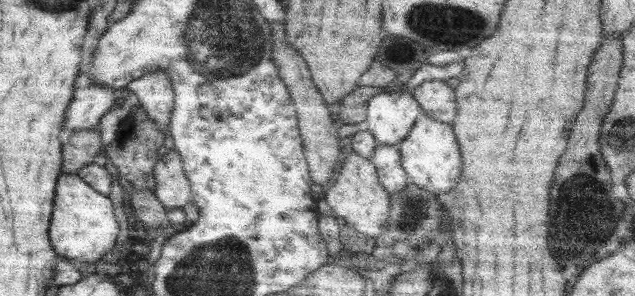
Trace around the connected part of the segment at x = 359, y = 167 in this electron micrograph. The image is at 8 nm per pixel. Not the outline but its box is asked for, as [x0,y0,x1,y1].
[321,152,391,238]

